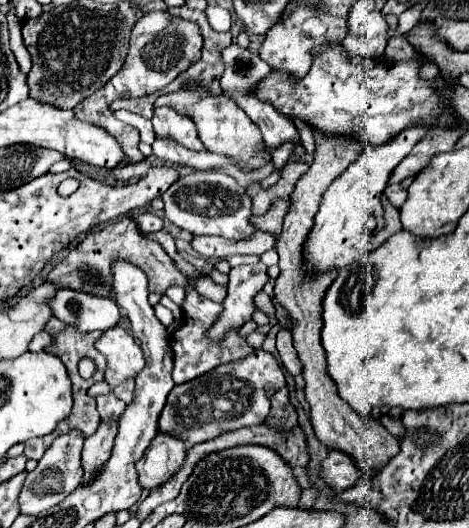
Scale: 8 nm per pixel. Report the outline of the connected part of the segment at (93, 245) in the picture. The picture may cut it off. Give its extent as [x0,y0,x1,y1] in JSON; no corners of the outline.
[47,223,191,297]

